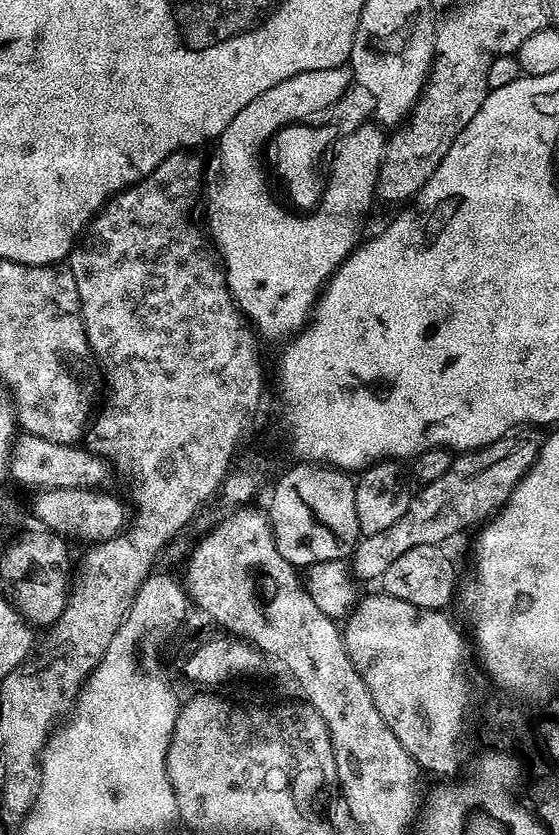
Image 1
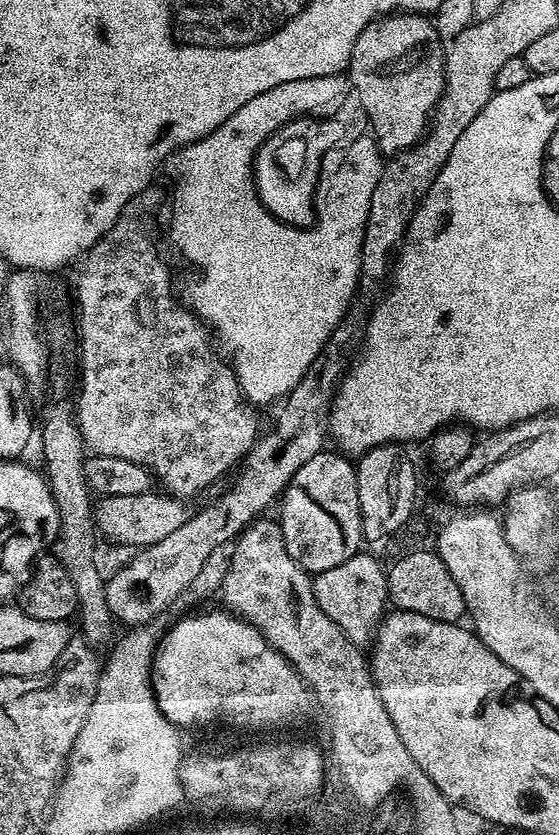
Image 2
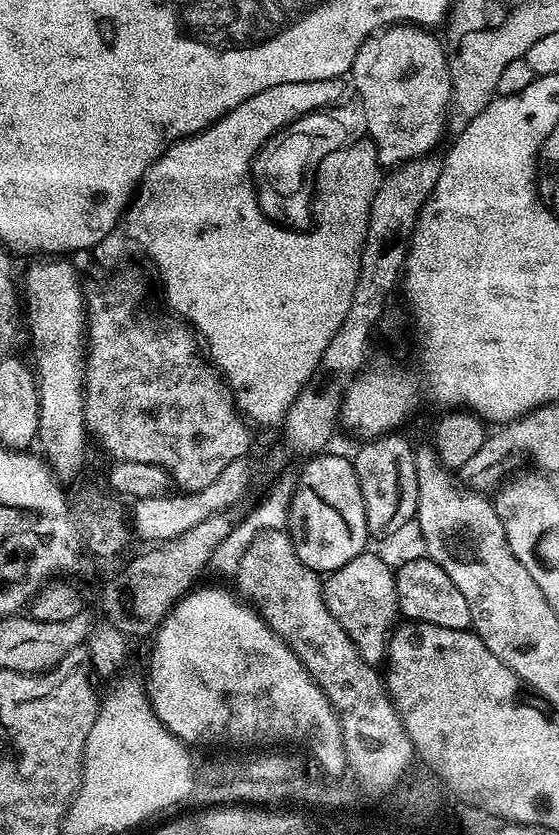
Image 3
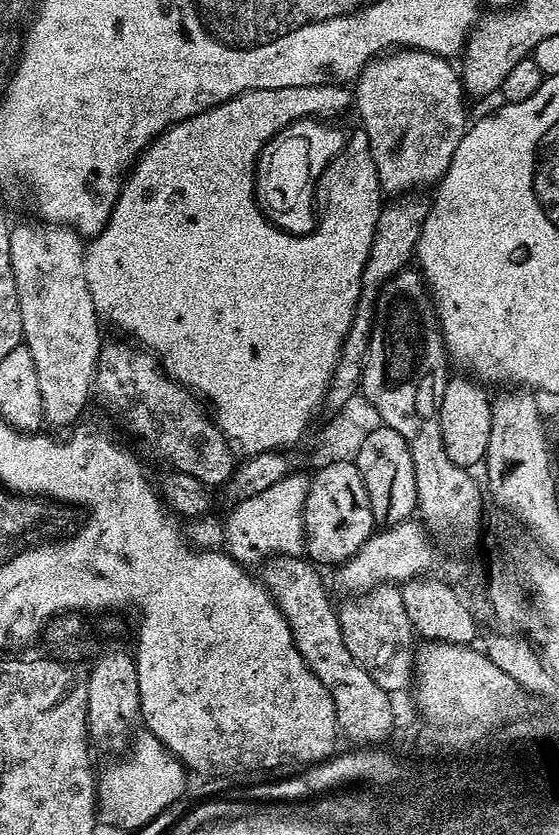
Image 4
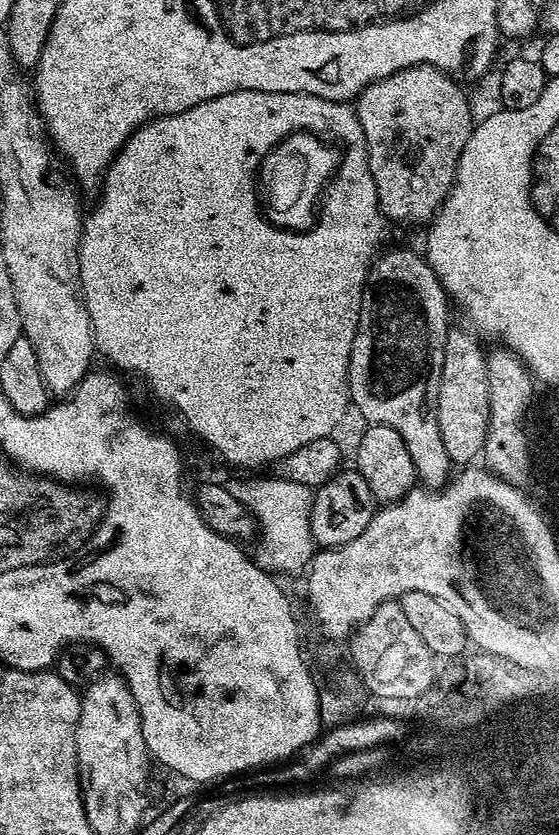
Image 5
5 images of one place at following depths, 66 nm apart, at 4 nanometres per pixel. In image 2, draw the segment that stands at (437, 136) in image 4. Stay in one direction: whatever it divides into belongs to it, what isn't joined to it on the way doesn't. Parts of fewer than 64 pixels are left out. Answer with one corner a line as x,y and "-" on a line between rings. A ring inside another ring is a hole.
389,14
374,20
358,34
352,47
352,57
346,69
350,84
356,87
354,96
360,99
368,115
371,135
385,157
413,148
424,139
430,128
432,112
444,93
444,58
440,50
440,37
435,23
424,14

